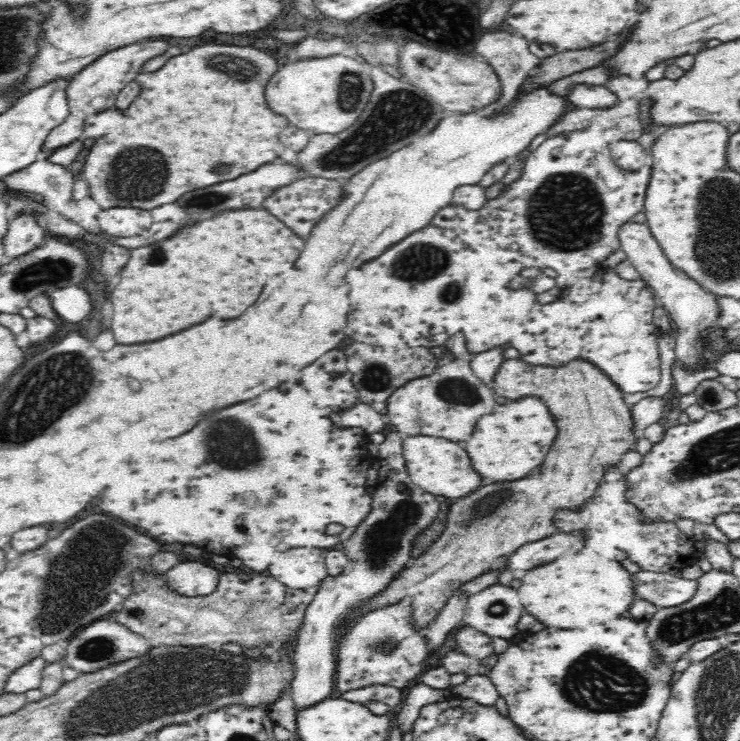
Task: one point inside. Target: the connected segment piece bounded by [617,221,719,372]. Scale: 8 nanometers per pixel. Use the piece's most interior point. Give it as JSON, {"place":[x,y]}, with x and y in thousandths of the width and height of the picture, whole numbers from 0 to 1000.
{"place":[936,417]}

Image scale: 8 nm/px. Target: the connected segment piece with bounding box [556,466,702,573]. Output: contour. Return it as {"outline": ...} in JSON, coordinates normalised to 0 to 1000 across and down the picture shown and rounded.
{"outline":[[[830,629],[830,632],[824,632],[824,634],[816,640],[818,648],[814,649],[812,656],[808,657],[805,667],[803,667],[801,672],[797,673],[784,690],[758,690],[757,695],[753,696],[751,704],[754,711],[757,711],[757,718],[768,718],[781,714],[795,718],[795,723],[800,723],[800,721],[814,721],[816,726],[808,726],[808,729],[819,729],[819,731],[824,731],[824,734],[831,740],[845,744],[847,752],[851,753],[854,758],[862,761],[866,769],[870,771],[912,773],[926,764],[938,762],[943,750],[949,748],[941,729],[919,717],[912,707],[873,707],[865,704],[861,698],[861,690],[858,690],[858,686],[845,673],[846,657],[843,644],[839,640],[841,637],[836,634],[836,630]]]}

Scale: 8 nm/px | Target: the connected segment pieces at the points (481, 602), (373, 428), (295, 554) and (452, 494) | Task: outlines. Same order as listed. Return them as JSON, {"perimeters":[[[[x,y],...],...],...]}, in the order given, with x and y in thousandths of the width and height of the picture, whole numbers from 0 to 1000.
{"perimeters":[[[[673,788],[664,791],[635,804],[627,819],[626,843],[638,845],[665,862],[673,860],[689,866],[701,853],[699,843],[708,818],[697,796],[676,794]]],[[[484,543],[478,551],[470,551],[470,553],[462,556],[451,556],[446,561],[446,568],[451,570],[453,578],[457,578],[453,583],[492,579],[500,587],[511,586],[511,583],[520,586],[524,579],[522,560],[503,553],[489,543]]],[[[393,740],[376,748],[370,761],[365,761],[362,772],[389,794],[424,794],[432,791],[432,785],[445,776],[439,748],[438,740]]],[[[584,588],[545,591],[545,614],[555,649],[581,668],[619,673],[641,664],[646,656],[654,653],[649,637],[638,632],[632,610],[622,599],[614,599],[608,594],[584,591]]]]}

